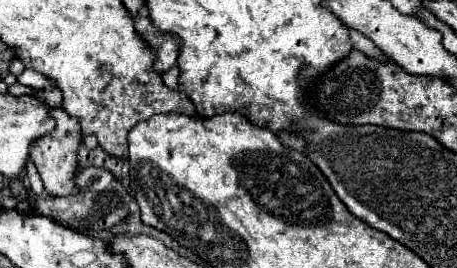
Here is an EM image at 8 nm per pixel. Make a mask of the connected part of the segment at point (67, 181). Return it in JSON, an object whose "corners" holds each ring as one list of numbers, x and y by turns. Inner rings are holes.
{"corners":[[60,107,52,109,50,115,56,119,56,129,50,135,44,135,42,139,38,139,34,147,30,147,30,157,44,181,46,195,54,195,54,197,74,195,74,191,78,191,78,187,74,187,74,175,78,175,78,169,80,169,78,167,78,147,82,143,78,119,66,115,66,111,62,111]]}

